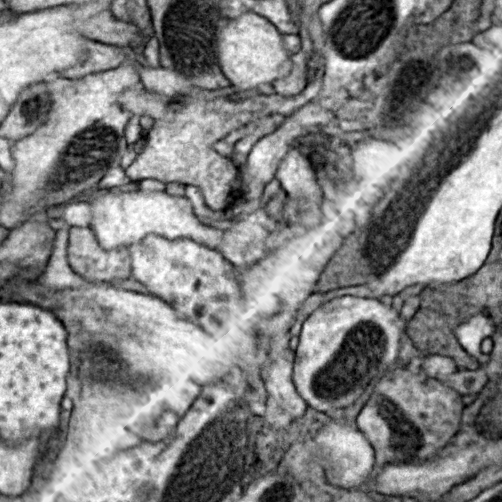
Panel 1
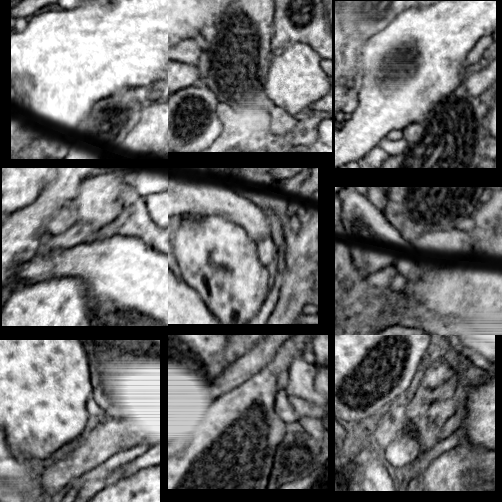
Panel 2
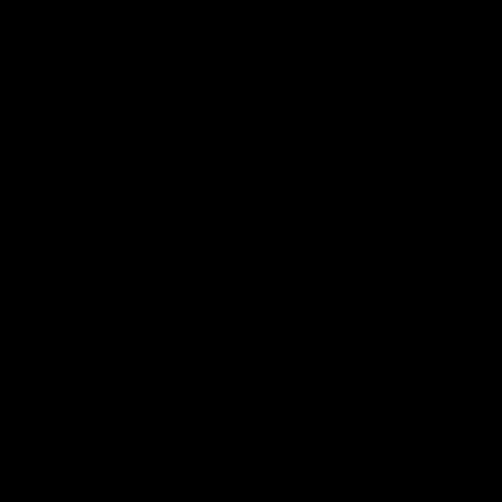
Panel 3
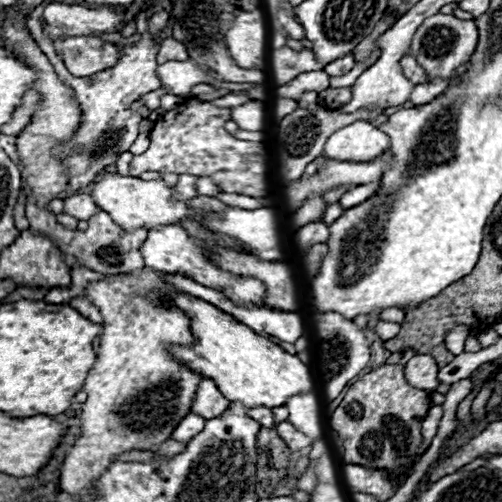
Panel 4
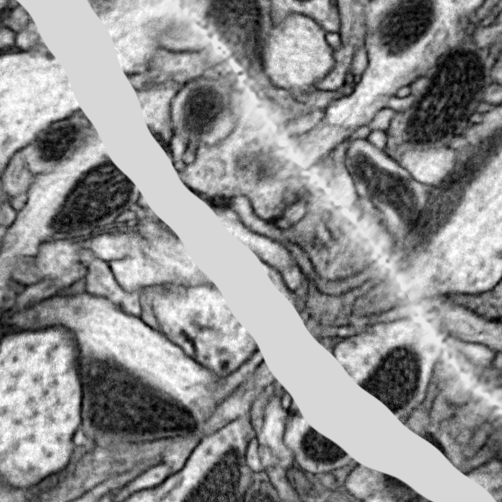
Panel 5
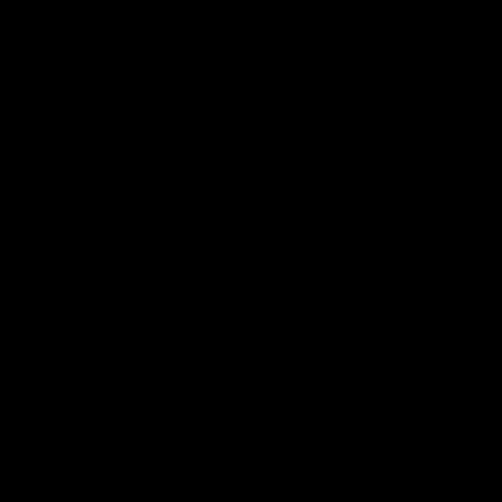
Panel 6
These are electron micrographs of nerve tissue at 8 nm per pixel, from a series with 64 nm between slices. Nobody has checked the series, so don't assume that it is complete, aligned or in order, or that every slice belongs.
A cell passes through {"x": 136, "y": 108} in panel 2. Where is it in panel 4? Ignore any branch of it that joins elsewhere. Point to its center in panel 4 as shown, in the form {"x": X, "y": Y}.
{"x": 23, "y": 114}

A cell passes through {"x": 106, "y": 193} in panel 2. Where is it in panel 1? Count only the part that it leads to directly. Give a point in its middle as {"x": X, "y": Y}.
{"x": 29, "y": 247}

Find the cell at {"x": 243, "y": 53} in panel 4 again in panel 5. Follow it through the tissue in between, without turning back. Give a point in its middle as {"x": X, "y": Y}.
{"x": 296, "y": 52}

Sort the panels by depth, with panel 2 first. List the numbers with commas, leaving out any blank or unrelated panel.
2, 5, 1, 4

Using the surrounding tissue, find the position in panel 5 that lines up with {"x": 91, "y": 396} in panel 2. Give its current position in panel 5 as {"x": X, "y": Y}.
{"x": 80, "y": 428}

